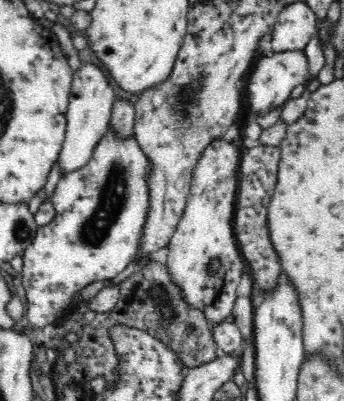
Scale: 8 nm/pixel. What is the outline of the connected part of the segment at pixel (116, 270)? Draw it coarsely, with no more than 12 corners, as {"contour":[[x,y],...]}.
{"contour":[[108,126],[23,255],[24,319],[135,260],[150,161]]}

